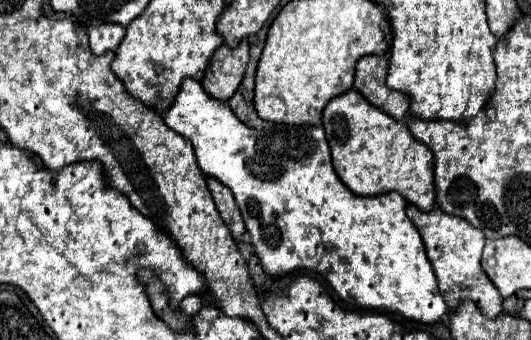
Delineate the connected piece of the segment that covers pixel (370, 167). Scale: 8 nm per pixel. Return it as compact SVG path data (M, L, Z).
M356 88L334 96L324 112L322 126L332 150L332 164L340 180L358 196L376 196L396 190L406 202L420 210L432 210L434 192L434 156L430 148L416 140L406 124L396 122L386 112L372 106Z

